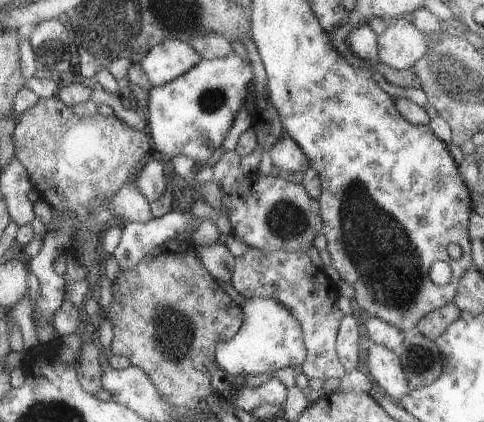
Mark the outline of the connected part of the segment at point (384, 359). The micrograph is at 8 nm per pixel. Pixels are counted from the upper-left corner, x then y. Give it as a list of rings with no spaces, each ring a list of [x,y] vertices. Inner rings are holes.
[[[373,344],[369,350],[370,377],[377,382],[386,394],[386,397],[398,403],[405,399],[413,390],[407,382],[407,376],[403,372],[401,360],[399,360],[399,351],[393,351],[386,347]]]

